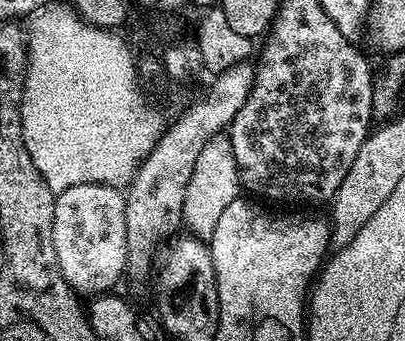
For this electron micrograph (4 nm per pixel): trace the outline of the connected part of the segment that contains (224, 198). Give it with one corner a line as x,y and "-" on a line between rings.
222,134
213,137
212,140
209,140
203,146
203,150
199,154
199,160
195,162
195,170
191,174
191,182
185,191
185,201
183,202
183,210
181,211
184,227
188,229
196,239
207,242
211,238
211,234
215,234
215,226
219,222
223,210
227,210
227,206
231,206
231,202
235,202
239,199
242,192
241,173
237,170
235,154
233,153
233,147
231,146
228,135

